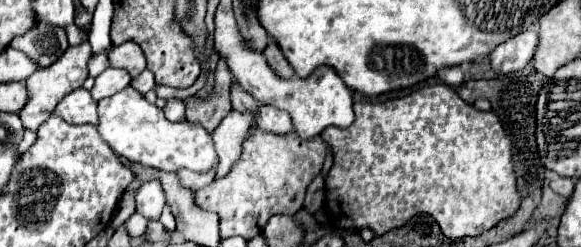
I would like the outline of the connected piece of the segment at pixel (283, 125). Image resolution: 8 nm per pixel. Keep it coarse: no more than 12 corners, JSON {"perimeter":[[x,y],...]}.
{"perimeter":[[259,105],[257,125],[273,133],[293,131],[285,111]]}

